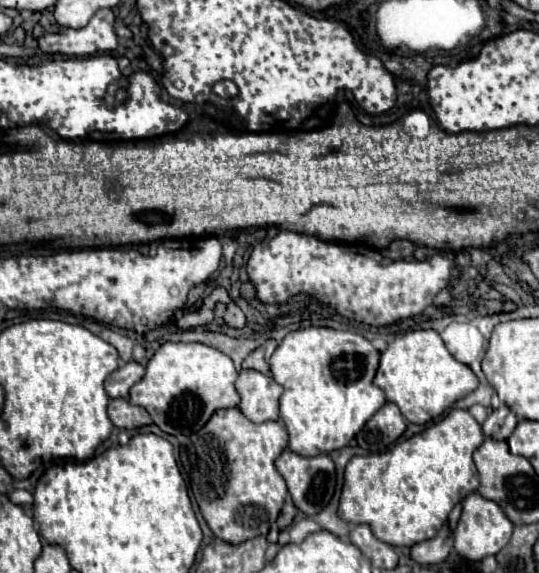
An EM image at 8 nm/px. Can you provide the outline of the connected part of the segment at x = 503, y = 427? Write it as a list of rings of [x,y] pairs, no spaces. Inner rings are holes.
[[[501,404],[483,422],[483,432],[485,436],[495,438],[495,440],[507,440],[511,432],[515,430],[515,426],[517,426],[517,416],[509,410],[509,406]]]

